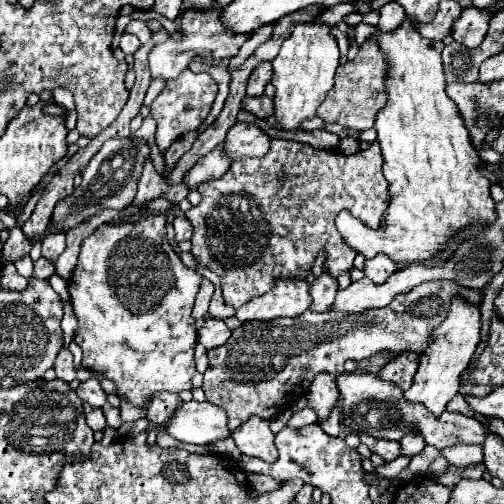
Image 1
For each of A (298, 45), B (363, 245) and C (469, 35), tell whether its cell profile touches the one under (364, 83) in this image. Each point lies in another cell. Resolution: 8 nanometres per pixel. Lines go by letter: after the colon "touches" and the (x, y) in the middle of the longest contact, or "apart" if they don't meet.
A: touches (328, 91)
B: touches (385, 80)
C: apart

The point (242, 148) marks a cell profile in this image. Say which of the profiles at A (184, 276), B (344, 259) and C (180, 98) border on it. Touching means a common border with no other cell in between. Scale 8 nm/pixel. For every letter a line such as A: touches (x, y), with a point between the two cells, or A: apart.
A: apart
B: touches (256, 156)
C: apart

